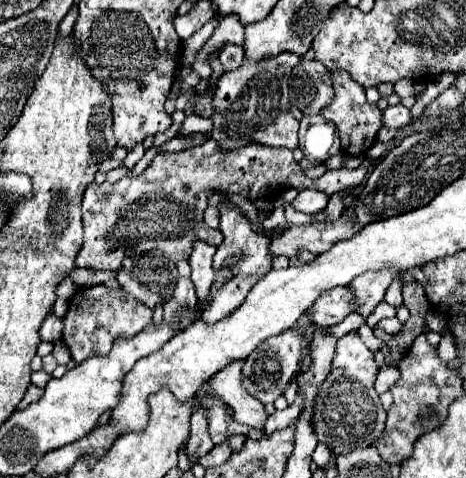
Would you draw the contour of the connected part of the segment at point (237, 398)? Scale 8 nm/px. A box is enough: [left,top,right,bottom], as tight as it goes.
[200,359,268,429]

